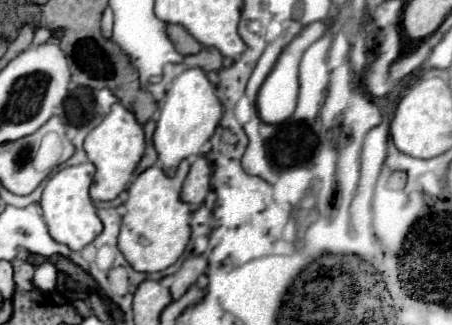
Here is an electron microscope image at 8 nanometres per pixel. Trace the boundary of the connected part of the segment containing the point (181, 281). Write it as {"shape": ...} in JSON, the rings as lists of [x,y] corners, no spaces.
{"shape":[[[193,256],[187,258],[181,266],[181,270],[173,276],[173,284],[171,284],[171,296],[173,300],[179,300],[189,286],[195,284],[195,280],[205,272],[207,268],[207,258],[205,256]]]}

